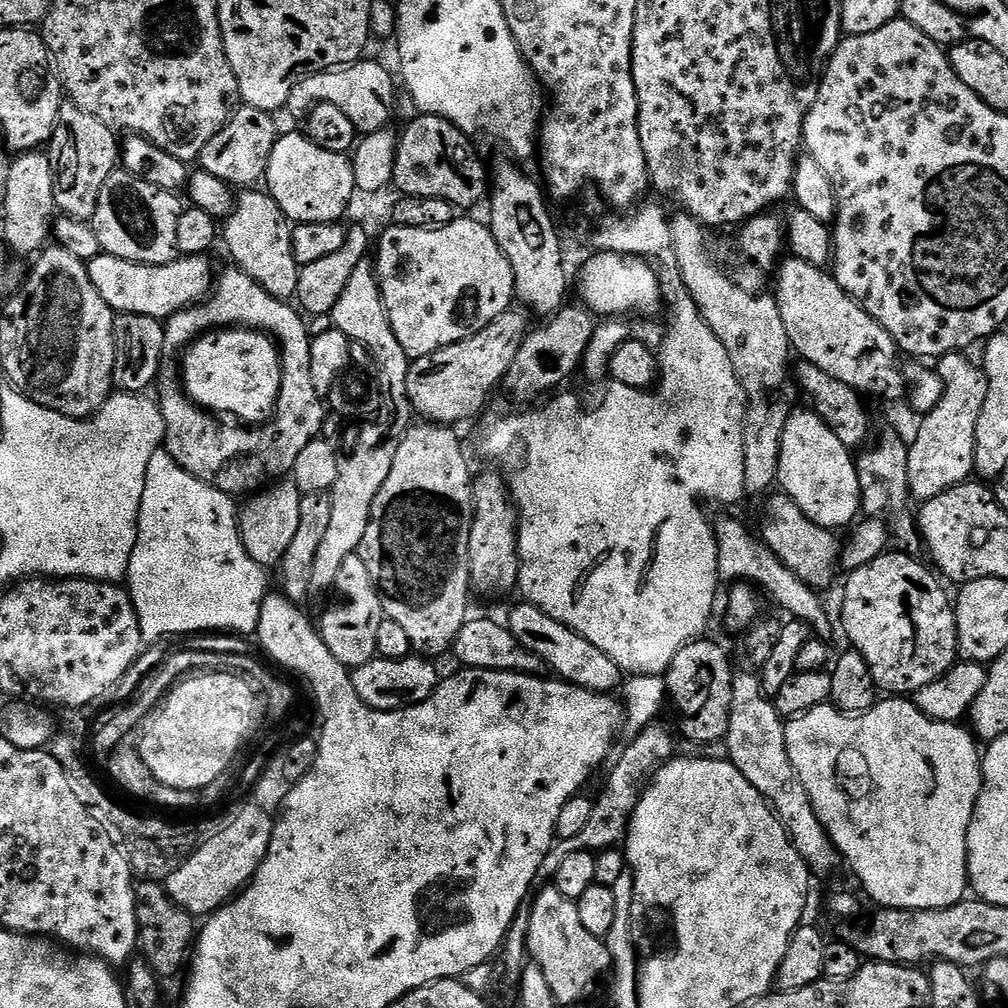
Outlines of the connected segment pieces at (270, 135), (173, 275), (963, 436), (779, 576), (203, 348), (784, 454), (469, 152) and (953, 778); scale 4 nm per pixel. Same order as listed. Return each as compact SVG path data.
M247 106L237 107L228 125L218 134L214 134L210 142L206 142L198 161L199 167L203 171L214 174L214 178L222 178L222 182L230 186L259 185L256 183L264 180L264 171L268 168L270 154L274 150L277 139L272 113Z
M101 254L87 261L88 277L113 312L146 314L146 318L164 322L184 308L199 304L211 293L214 272L212 276L212 264L208 259L207 255L186 256L168 264L135 264L117 256Z
M952 353L939 359L936 371L943 382L943 394L934 410L925 413L914 440L909 443L907 482L911 499L923 504L938 494L965 483L975 471L974 439L978 417L986 400L988 380L983 369L976 367L963 353Z
M732 516L715 517L714 531L718 546L718 577L727 582L751 582L759 586L765 593L769 592L780 603L780 608L794 620L800 620L811 627L813 633L820 638L831 637L832 620L819 600L817 589L802 582L782 561L768 549L759 535L754 534L740 520Z
M222 328L205 332L184 349L182 359L184 393L205 412L221 417L233 416L236 419L233 421L244 426L266 424L276 412L282 370L280 353L271 336L253 332L250 328Z
M811 410L793 411L786 422L786 430L782 430L778 488L796 503L806 518L823 528L847 529L862 512L853 453L838 442L838 434L834 434L834 430L830 430L830 426L826 426L826 422L822 422L822 418Z
M424 113L413 115L413 120L399 133L396 141L396 157L394 158L394 174L392 184L400 196L421 196L422 198L442 198L442 202L450 202L457 210L472 208L485 199L490 188L490 172L480 161L476 153L473 137L467 136L458 126L449 120L443 120L436 115Z
M892 698L888 704L888 728L880 724L879 707L872 708L860 716L853 716L840 711L831 703L818 706L801 716L793 716L784 725L786 730L786 750L794 762L794 770L798 770L798 778L806 786L812 799L814 810L827 830L829 838L836 843L845 865L852 867L858 883L864 887L863 895L880 904L881 909L905 908L906 910L934 910L954 906L965 899L969 891L968 882L968 831L970 822L974 818L976 803L984 785L984 770L982 767L982 748L977 737L967 727L960 724L947 724L932 720L922 710L916 708L915 703L908 698Z

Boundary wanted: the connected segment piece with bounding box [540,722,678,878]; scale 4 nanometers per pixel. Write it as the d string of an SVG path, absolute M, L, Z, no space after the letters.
M660 722L651 724L637 734L632 741L623 745L622 758L619 759L618 766L614 766L612 771L607 773L608 781L605 782L600 797L598 795L595 797L594 814L590 814L586 827L575 838L556 840L553 843L552 849L546 854L540 867L541 877L554 878L558 874L558 866L562 866L562 862L570 854L579 852L599 854L609 848L617 847L627 837L628 823L652 773L662 767L667 760L673 759L678 752L671 730L663 728L661 724Z

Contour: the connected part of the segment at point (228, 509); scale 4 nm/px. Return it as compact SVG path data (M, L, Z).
M163 450L154 454L150 458L150 466L146 466L146 490L142 490L142 506L140 507L140 517L138 518L138 538L134 542L134 554L130 554L130 566L126 577L126 591L132 598L132 605L138 614L138 626L144 635L145 641L160 640L163 636L184 636L187 632L216 632L221 628L224 632L248 632L255 633L260 617L260 607L266 595L268 580L266 569L250 554L246 554L246 546L242 546L240 537L240 522L238 519L238 504L233 497L228 496L222 490L194 478L170 454Z

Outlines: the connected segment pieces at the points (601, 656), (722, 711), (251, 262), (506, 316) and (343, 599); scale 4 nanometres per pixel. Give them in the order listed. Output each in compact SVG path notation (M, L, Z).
M520 602L520 605L509 614L508 620L506 619L506 626L510 634L514 634L514 638L518 638L522 646L526 646L526 650L530 650L530 654L538 654L538 658L542 658L545 669L553 668L556 671L553 673L564 683L573 684L575 688L605 694L615 693L621 687L622 673L618 662L614 662L610 654L598 650L594 642L586 642L582 634L550 618L550 614L546 614L538 606Z
M708 639L693 640L691 644L682 646L682 650L674 654L674 662L670 662L666 673L670 704L680 711L680 716L684 719L683 739L700 744L723 741L728 735L734 675L734 667L728 661L727 654L714 641Z
M244 190L235 197L232 213L222 224L222 244L232 255L231 263L244 271L266 294L291 301L298 288L302 265L294 258L292 224L284 211L264 190Z
M509 310L494 318L486 330L474 334L468 340L454 342L442 350L438 350L429 356L423 356L411 361L408 366L408 377L406 378L406 390L408 401L412 404L413 413L417 417L434 424L446 424L449 426L460 426L463 420L476 416L484 408L484 403L492 396L492 391L497 391L498 385L503 381L506 370L514 362L514 354L524 345L524 338L530 331L529 313L524 310Z
M359 554L342 562L342 570L338 570L334 595L336 597L333 598L332 605L325 610L324 617L318 620L320 637L326 642L330 654L334 654L334 658L338 658L338 662L342 662L350 670L377 659L378 626L382 626L386 617L374 582L370 582L366 562L362 562Z

